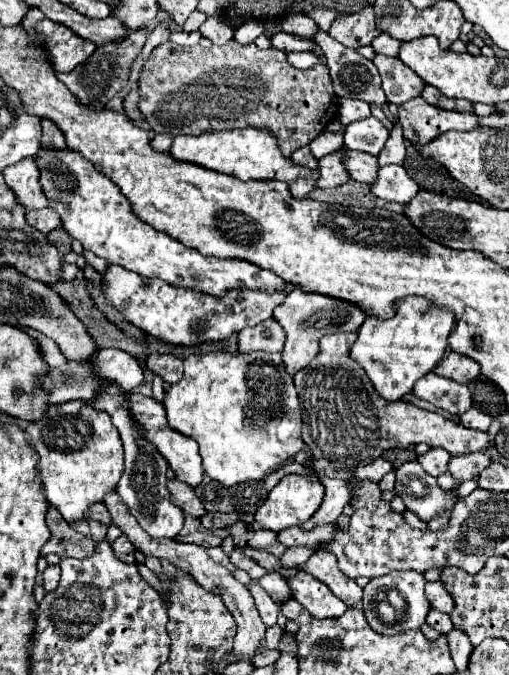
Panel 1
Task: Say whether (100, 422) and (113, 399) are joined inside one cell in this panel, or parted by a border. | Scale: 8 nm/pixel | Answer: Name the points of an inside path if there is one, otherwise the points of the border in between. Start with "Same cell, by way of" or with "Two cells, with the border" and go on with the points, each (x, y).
Two cells, with the border (90, 403), (90, 406), (93, 406), (96, 410), (107, 412), (115, 429), (118, 429), (124, 449), (124, 472)

